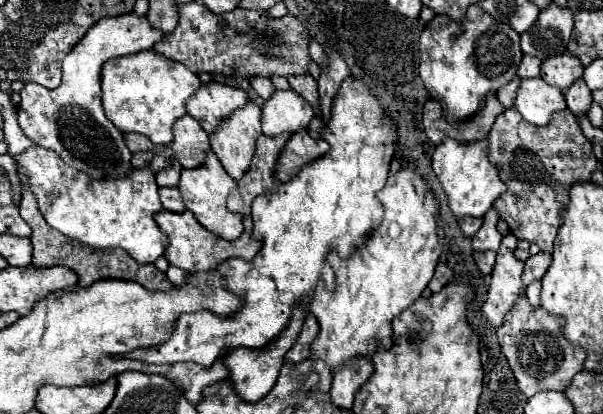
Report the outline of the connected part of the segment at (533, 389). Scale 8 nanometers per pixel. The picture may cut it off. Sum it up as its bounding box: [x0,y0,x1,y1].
[496,294,584,398]

